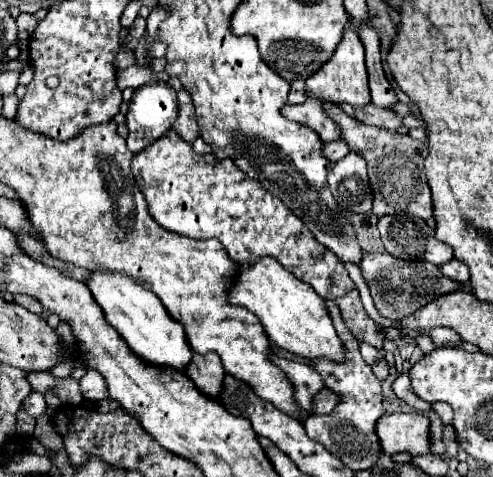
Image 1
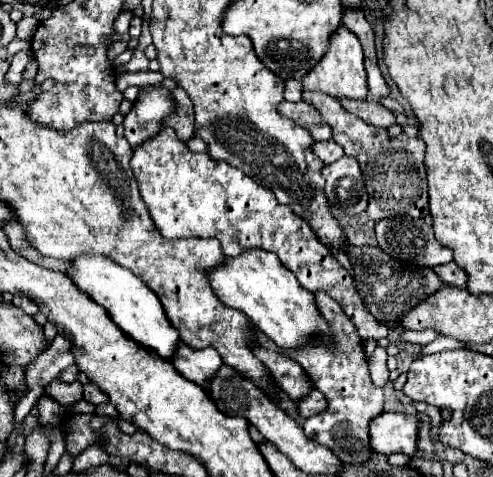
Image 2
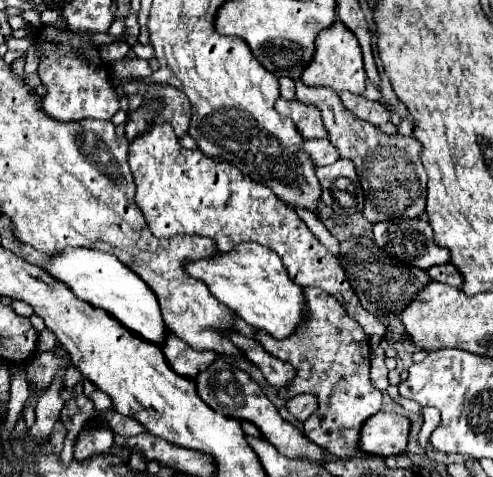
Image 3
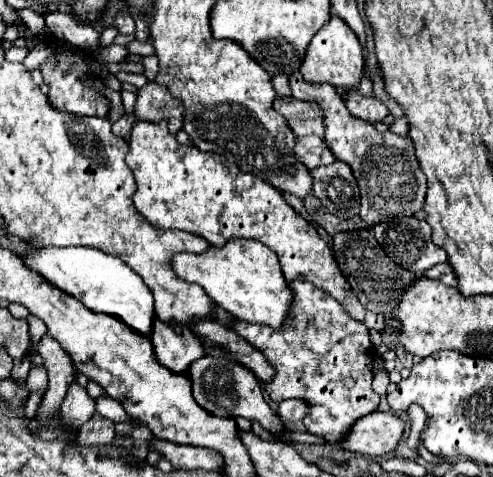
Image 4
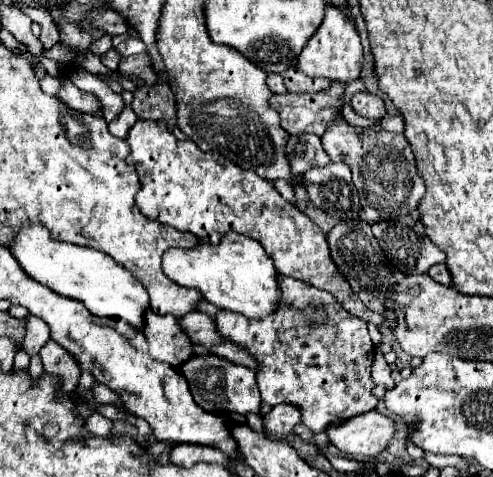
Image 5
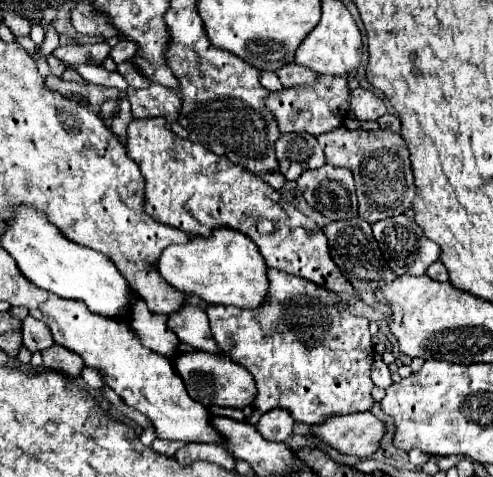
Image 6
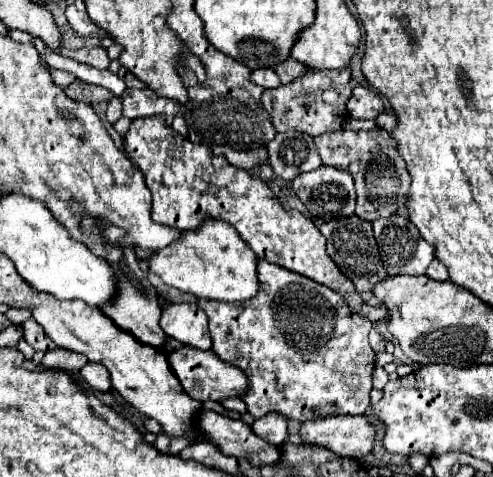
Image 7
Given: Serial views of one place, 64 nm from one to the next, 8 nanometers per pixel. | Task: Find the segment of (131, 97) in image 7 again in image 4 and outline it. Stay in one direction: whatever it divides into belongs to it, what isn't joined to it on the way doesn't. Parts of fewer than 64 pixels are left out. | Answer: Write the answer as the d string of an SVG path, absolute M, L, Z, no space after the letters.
M148 82L144 88L138 90L136 118L148 122L160 122L164 118L170 126L170 132L176 134L182 130L184 124L184 104L182 100L174 98L172 92L162 84Z

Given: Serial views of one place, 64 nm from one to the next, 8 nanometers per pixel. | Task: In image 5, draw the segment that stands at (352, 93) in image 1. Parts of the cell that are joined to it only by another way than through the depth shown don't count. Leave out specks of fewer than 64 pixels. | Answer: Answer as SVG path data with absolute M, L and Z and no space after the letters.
M328 6L324 22L316 30L316 34L308 40L304 50L298 56L298 68L312 78L326 78L330 82L348 84L360 78L362 70L362 44L358 30L352 26L352 20L338 8Z

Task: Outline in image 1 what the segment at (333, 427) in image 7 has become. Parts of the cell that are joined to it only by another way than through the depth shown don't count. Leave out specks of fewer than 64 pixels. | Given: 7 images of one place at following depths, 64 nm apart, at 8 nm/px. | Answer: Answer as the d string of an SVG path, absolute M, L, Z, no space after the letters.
M384 414L376 424L376 432L384 454L430 454L430 420L424 414Z

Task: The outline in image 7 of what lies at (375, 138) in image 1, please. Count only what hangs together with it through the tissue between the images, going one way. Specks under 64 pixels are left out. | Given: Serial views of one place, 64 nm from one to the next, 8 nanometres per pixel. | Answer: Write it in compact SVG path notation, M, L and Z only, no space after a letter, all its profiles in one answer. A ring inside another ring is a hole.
M288 58L286 62L282 62L282 64L276 66L276 74L278 74L278 78L280 78L282 84L290 84L292 80L300 78L302 74L306 74L306 66L300 64L294 58ZM374 128L370 132L340 130L314 138L322 162L340 170L348 170L356 184L356 216L368 222L378 218L388 218L398 208L406 206L406 190L410 188L410 174L406 170L404 158L400 158L396 140L390 132Z

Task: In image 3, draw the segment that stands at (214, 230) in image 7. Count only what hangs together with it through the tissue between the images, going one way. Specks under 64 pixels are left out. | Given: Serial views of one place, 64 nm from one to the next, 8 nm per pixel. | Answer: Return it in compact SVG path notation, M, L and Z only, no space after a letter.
M254 242L236 244L232 252L216 254L210 260L196 260L186 264L186 272L192 278L204 280L210 294L226 304L236 316L240 316L250 326L268 332L276 340L284 340L296 334L298 326L306 318L304 290L292 282L282 260L270 248L262 248Z

